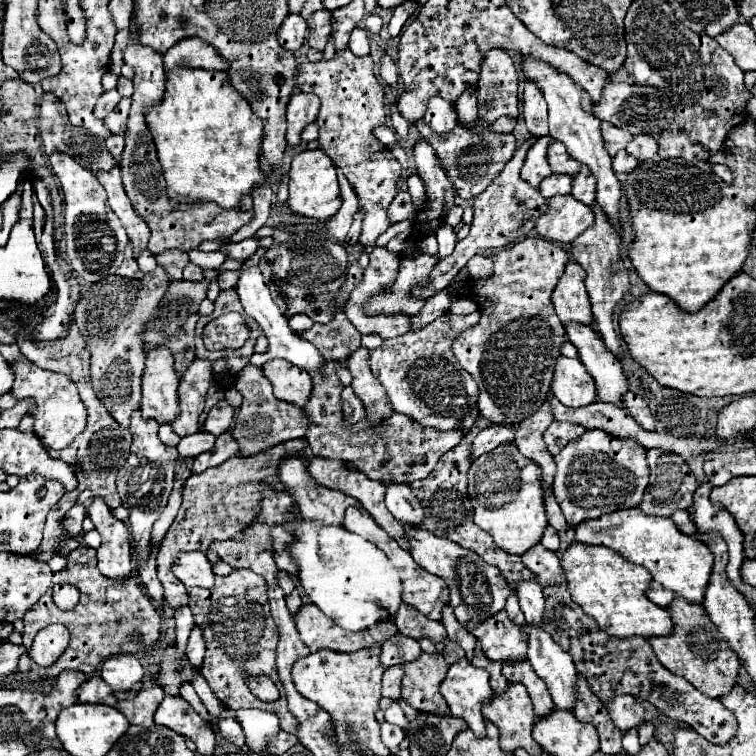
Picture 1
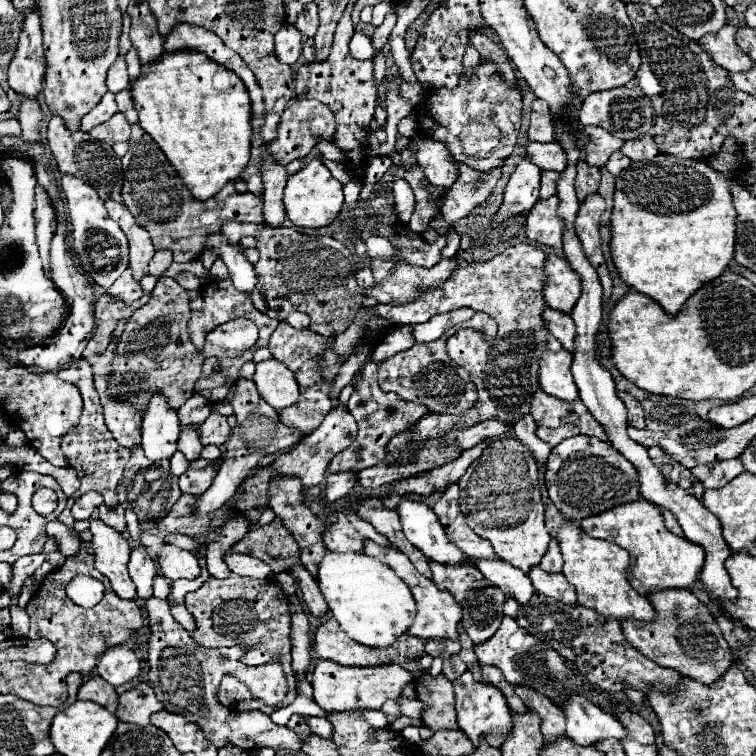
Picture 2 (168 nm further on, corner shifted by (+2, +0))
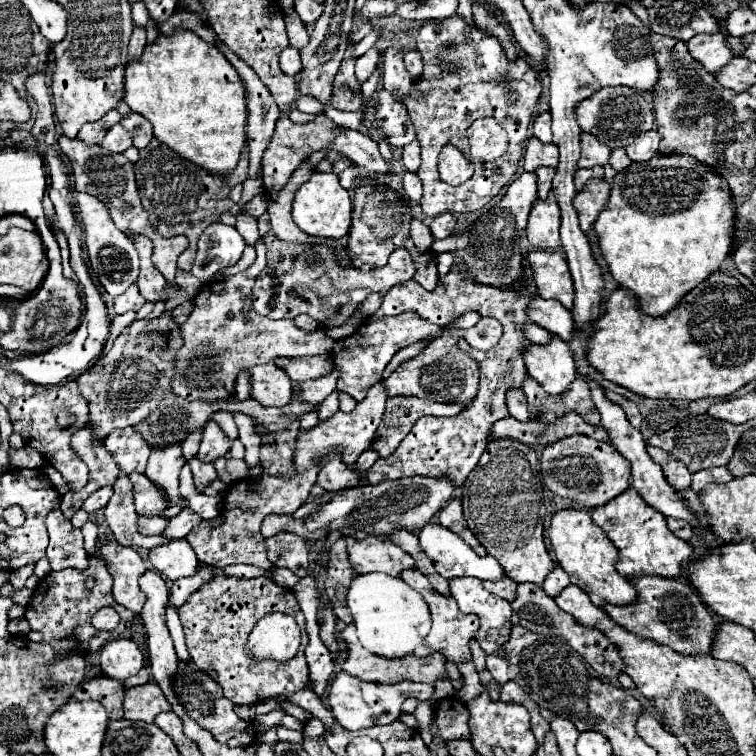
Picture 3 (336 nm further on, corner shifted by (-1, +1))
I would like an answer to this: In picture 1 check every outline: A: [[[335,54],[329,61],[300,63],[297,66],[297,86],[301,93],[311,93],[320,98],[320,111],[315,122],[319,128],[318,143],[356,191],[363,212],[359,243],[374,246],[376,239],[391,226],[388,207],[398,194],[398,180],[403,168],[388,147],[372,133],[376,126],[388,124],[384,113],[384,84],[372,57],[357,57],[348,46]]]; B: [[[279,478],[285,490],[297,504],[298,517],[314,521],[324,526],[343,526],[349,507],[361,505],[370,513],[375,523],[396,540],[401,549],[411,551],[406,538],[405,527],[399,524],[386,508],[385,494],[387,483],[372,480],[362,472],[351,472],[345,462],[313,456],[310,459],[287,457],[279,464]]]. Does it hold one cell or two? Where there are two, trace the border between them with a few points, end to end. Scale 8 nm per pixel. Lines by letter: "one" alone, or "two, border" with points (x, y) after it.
A: one
B: two, border (307, 460), (305, 462), (307, 470), (316, 483), (344, 492), (352, 496), (360, 504)

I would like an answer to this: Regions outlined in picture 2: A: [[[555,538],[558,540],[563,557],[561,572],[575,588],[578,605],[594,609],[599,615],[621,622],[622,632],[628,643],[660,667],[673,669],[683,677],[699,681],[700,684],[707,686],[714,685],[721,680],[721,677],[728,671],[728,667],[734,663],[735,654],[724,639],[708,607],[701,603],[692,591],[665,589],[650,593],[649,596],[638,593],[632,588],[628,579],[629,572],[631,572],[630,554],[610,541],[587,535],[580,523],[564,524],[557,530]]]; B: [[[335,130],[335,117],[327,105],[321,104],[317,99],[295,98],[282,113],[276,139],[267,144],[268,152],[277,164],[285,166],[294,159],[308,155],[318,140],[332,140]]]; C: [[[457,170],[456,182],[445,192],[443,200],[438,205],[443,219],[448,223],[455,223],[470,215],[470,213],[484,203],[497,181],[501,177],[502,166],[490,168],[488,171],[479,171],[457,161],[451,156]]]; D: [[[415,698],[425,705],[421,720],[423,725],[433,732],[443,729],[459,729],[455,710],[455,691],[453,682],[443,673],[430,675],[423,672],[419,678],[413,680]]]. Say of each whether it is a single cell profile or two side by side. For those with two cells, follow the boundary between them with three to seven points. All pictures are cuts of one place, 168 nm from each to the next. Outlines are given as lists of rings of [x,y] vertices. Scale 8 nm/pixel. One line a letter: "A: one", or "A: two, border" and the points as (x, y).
A: two, border (649, 596), (649, 601), (655, 611), (655, 616), (652, 620), (626, 618), (621, 622)
B: one
C: one
D: one

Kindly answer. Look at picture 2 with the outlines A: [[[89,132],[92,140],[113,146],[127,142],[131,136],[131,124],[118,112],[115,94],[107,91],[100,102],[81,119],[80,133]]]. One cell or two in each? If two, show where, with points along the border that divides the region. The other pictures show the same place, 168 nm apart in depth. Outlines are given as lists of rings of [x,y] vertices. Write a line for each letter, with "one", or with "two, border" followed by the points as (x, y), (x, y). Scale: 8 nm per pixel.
A: two, border (117, 112), (102, 122), (88, 131)

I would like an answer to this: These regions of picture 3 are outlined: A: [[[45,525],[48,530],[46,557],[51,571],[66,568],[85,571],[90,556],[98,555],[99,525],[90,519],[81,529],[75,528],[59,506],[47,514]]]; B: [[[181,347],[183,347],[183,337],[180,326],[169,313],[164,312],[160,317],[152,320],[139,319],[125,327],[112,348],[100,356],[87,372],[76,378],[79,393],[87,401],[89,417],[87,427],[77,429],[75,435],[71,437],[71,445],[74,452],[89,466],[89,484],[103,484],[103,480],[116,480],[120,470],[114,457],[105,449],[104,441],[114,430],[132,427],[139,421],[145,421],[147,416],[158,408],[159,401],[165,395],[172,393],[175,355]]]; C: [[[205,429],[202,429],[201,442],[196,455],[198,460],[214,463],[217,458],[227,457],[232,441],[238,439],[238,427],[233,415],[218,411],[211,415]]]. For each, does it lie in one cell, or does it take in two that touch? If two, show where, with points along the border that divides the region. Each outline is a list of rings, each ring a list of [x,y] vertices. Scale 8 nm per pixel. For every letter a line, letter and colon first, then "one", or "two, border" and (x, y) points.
A: two, border (80, 529), (83, 536), (83, 547), (90, 555)
B: two, border (88, 424), (93, 439), (103, 443)
C: two, border (212, 418), (218, 427), (232, 440)

